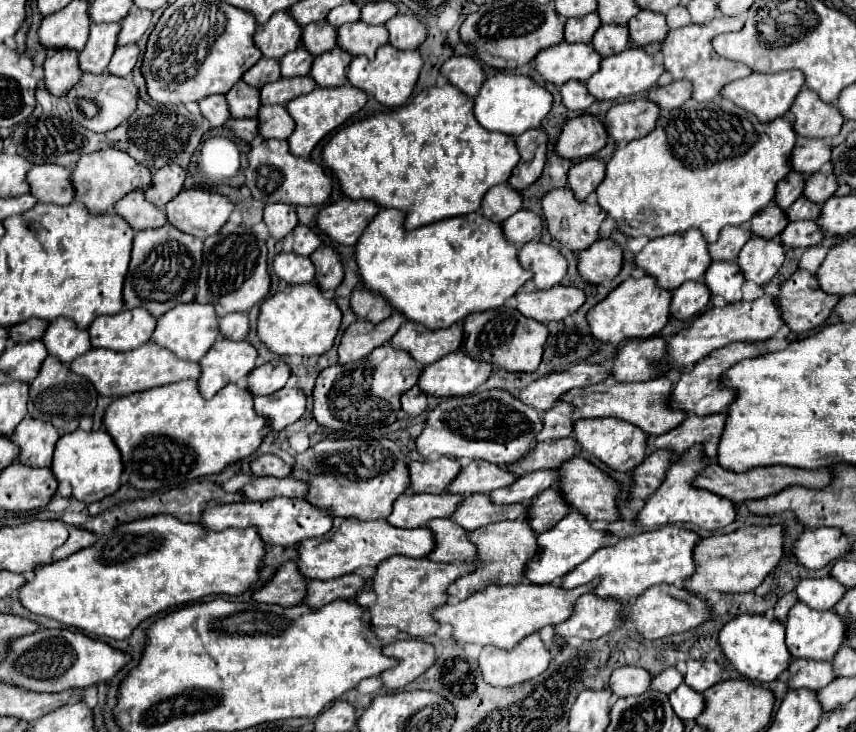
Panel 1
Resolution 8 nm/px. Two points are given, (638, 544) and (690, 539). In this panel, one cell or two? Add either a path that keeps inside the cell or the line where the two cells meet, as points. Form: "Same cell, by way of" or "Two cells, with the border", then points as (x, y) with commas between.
Same cell, by way of (646, 536), (665, 542), (679, 550)

